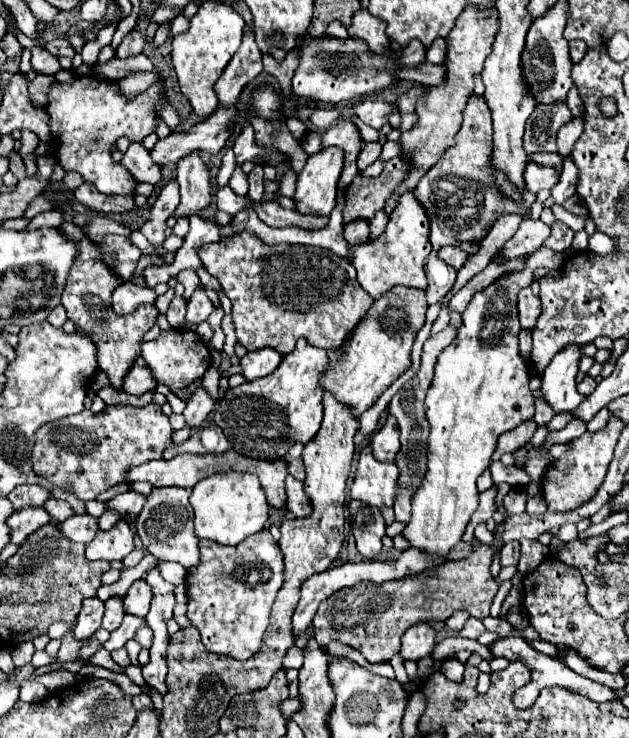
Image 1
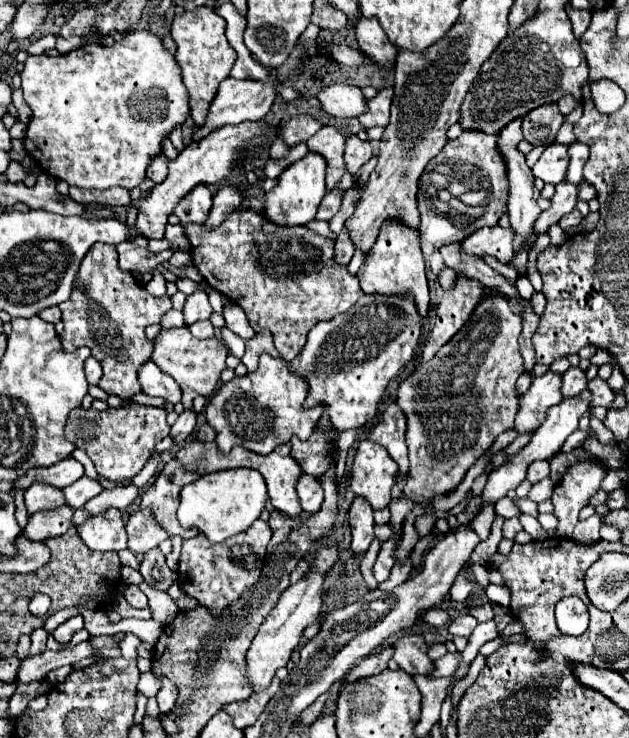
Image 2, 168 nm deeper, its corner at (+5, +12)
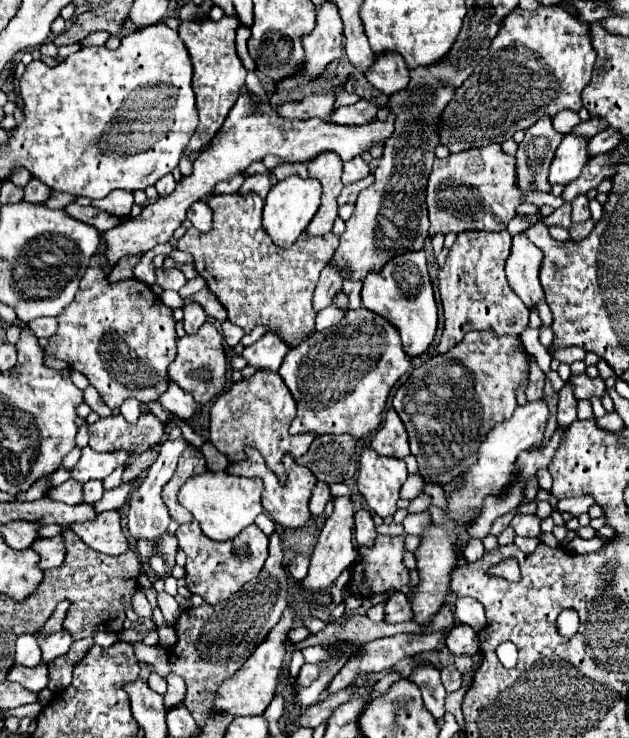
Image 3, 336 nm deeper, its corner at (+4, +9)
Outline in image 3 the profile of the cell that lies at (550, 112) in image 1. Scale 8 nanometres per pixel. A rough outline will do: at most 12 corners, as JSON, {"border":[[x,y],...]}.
{"border":[[542,117],[518,145],[518,187],[552,191],[548,169],[562,135]]}

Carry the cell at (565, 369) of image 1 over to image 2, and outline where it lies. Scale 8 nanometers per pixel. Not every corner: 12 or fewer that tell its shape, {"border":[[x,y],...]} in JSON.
{"border":[[561,374],[535,376],[515,418],[519,432],[537,430],[563,400]]}

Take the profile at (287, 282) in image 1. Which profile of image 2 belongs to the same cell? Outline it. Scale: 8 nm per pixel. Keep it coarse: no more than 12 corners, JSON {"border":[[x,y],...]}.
{"border":[[237,210],[187,224],[207,284],[293,360],[363,296],[335,242]]}

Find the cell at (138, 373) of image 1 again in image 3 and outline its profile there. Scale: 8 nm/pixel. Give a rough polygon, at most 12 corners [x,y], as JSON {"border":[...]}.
{"border":[[170,381],[158,399],[182,421],[200,415],[202,405]]}

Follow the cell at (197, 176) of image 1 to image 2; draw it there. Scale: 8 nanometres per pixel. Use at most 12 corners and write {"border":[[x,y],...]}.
{"border":[[197,186],[173,210],[181,226],[203,224],[213,194]]}

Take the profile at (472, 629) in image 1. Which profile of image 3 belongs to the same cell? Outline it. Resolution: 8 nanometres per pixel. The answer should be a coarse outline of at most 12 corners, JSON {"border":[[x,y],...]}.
{"border":[[454,625],[446,647],[452,655],[478,653],[478,635],[470,627]]}

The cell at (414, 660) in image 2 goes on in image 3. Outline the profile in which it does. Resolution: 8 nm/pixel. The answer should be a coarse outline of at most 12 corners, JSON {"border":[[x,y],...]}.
{"border":[[418,665],[410,681],[422,691],[426,709],[444,717],[446,689],[440,671]]}

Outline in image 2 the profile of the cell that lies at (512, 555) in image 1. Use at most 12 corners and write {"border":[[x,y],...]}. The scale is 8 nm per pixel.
{"border":[[517,518],[503,524],[503,538],[513,540],[521,530]]}

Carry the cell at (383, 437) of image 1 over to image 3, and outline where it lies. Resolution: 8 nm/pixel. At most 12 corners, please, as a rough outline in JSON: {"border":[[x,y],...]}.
{"border":[[388,409],[384,425],[374,433],[378,455],[404,459],[410,455],[404,423]]}

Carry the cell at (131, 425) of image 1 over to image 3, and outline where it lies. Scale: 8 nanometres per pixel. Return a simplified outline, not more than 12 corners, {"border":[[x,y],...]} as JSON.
{"border":[[122,415],[90,425],[94,451],[126,449],[136,459],[160,443],[164,425],[152,415]]}

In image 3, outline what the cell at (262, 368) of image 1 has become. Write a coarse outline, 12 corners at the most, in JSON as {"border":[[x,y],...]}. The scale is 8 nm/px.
{"border":[[276,333],[246,347],[248,365],[278,371],[288,349]]}

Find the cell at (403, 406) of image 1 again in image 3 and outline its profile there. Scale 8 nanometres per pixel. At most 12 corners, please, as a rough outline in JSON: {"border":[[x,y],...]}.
{"border":[[464,231],[438,271],[444,333],[520,335],[508,231]]}

